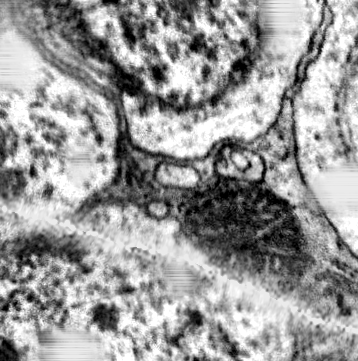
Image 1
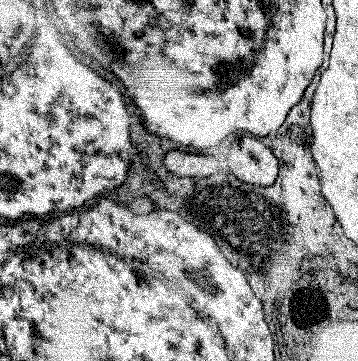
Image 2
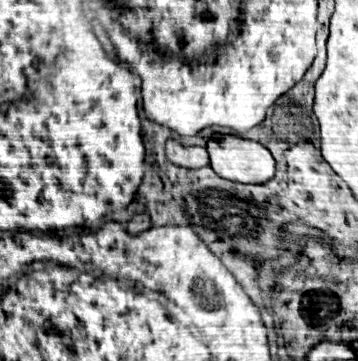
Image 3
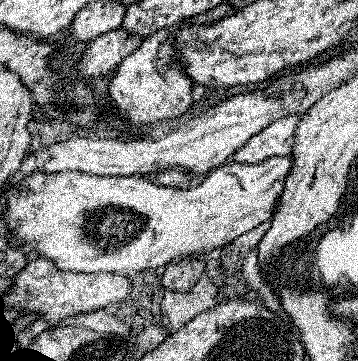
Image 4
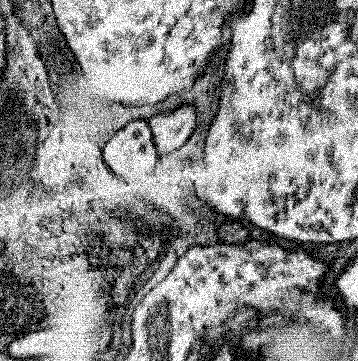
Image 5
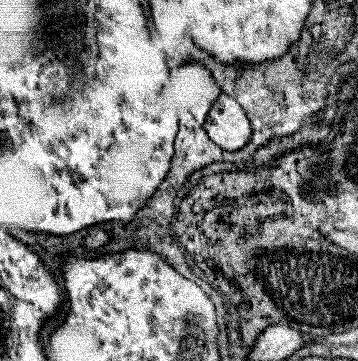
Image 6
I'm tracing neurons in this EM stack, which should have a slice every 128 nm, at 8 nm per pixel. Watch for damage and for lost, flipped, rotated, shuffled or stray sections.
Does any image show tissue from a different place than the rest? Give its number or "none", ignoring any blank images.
4

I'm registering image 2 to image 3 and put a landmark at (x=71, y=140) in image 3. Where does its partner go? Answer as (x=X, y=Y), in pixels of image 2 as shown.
(x=69, y=135)

